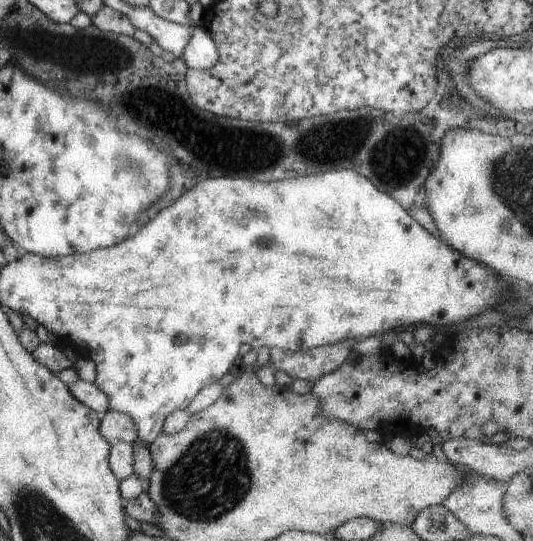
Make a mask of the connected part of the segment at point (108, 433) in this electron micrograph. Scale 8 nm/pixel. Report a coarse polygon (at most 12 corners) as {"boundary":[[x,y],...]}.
{"boundary":[[119,410],[105,411],[98,431],[108,443],[132,444],[137,430]]}

